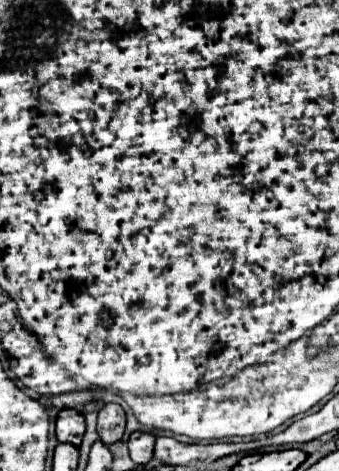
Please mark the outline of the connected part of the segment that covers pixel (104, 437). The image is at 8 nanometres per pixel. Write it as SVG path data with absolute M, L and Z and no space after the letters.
M106 404L98 414L98 436L104 444L114 444L124 434L126 416L122 406L118 404Z

